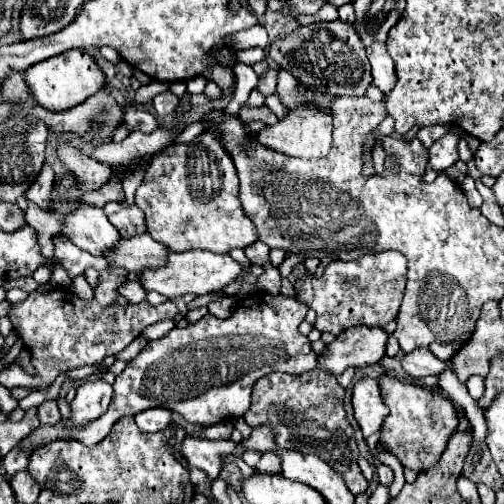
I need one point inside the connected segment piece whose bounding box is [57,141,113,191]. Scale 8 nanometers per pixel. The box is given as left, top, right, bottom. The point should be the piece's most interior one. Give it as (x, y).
(91, 177)

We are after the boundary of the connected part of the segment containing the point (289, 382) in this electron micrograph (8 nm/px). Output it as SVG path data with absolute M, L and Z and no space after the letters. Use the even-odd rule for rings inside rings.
M319 369L301 375L269 373L253 385L251 407L243 419L249 427L259 427L263 423L271 425L273 439L281 449L317 455L343 477L353 495L359 495L367 491L367 481L357 465L359 447L345 417L343 395L345 389L337 383L337 379L327 377L327 373L319 373Z

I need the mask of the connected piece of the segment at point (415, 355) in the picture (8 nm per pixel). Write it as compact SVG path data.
M415 349L411 353L405 353L401 361L401 367L411 377L427 377L427 375L438 375L446 369L446 363L441 361L429 349Z

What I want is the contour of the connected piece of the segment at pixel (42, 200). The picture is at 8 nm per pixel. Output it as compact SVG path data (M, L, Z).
M45 165L39 173L39 177L33 181L33 185L27 189L25 197L27 201L35 203L37 207L49 211L53 209L53 203L51 203L51 189L53 189L53 169L49 169L49 165Z

